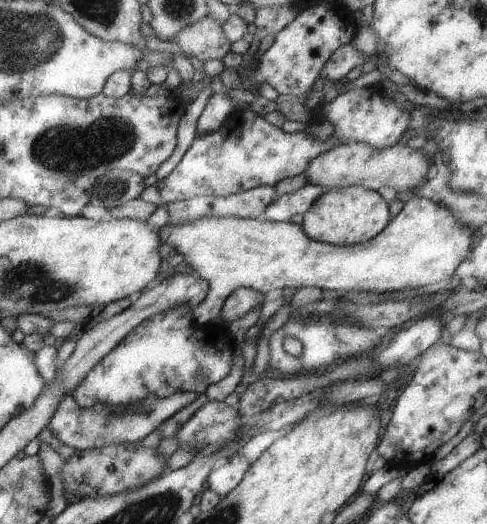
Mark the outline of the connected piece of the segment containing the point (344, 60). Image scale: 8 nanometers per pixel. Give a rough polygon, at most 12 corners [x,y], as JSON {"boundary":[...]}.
{"boundary":[[349,43],[331,54],[319,73],[339,84],[369,57]]}

